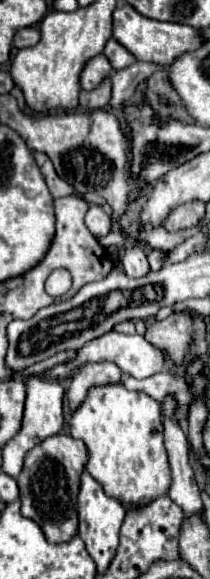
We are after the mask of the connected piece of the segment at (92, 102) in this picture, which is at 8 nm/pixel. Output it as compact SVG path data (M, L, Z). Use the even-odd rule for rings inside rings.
M105 78L97 88L83 90L83 92L89 92L83 94L83 102L81 102L83 108L105 108L111 100L111 80Z

